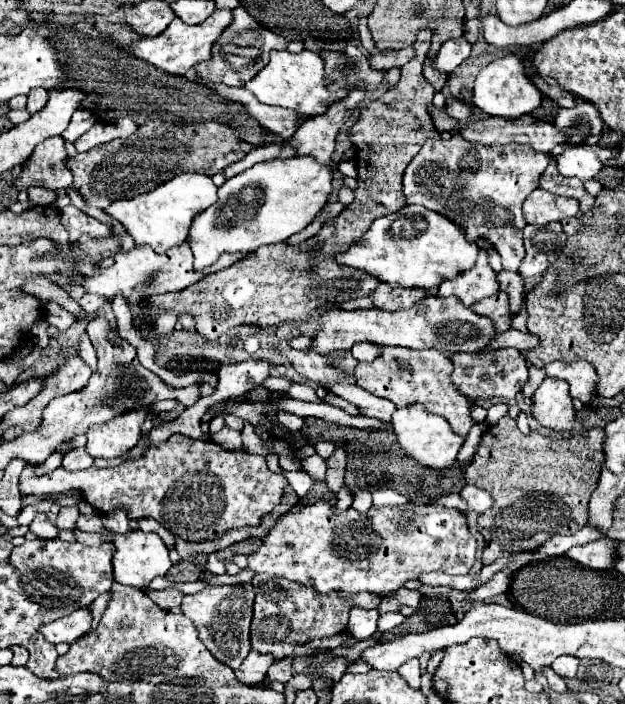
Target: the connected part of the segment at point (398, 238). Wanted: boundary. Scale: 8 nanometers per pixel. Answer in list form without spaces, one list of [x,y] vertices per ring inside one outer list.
[[[406,206],[394,214],[374,220],[370,230],[348,252],[338,256],[344,266],[370,272],[388,284],[406,288],[438,288],[442,280],[454,278],[476,262],[480,246],[466,238],[460,224],[422,206]]]

